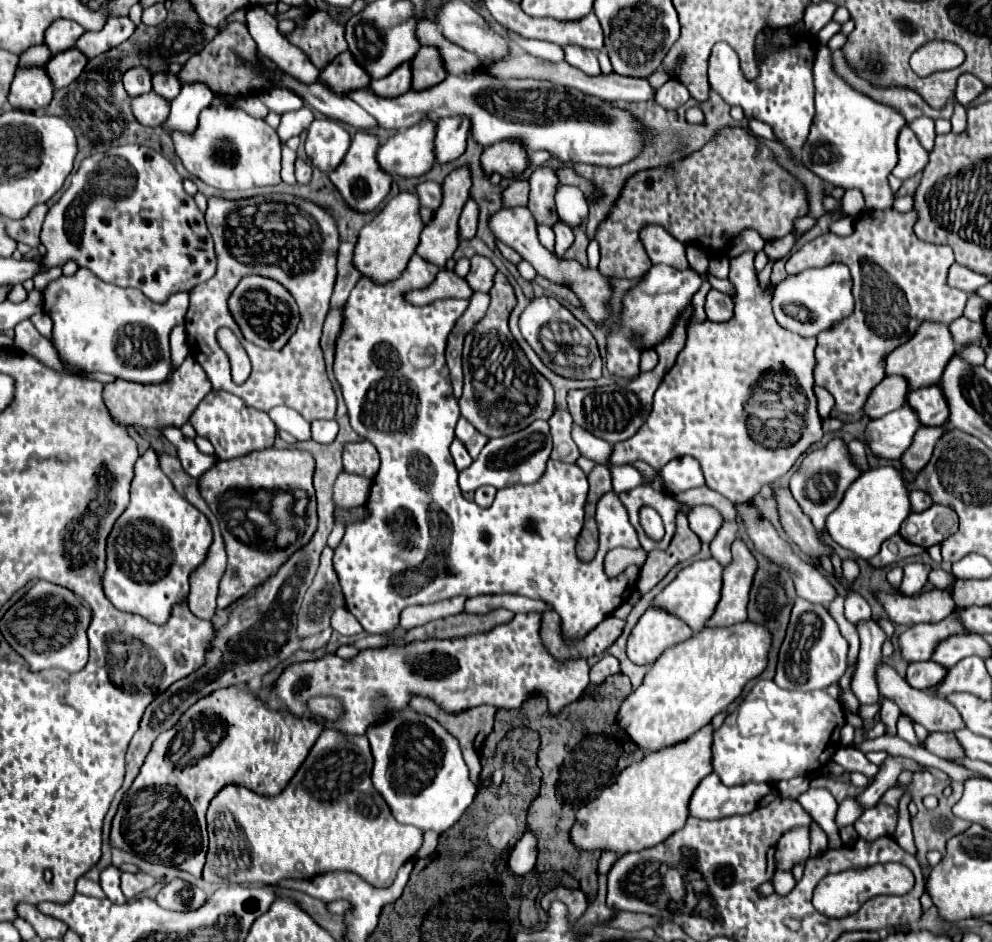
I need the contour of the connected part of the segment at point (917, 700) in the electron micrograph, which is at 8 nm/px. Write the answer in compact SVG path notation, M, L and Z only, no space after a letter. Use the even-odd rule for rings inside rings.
M882 664L878 668L878 686L880 686L880 692L882 696L888 696L888 698L894 698L896 704L900 706L902 712L906 712L908 716L912 716L918 724L922 724L926 730L930 732L956 732L960 728L964 728L964 720L960 716L960 712L954 708L954 704L950 704L948 700L940 698L940 696L934 696L930 694L928 690L916 690L912 688L904 678L898 676L898 672L888 666L888 664Z

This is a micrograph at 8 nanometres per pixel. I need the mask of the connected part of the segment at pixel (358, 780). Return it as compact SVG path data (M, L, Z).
M328 728L316 740L308 758L280 794L260 796L238 784L228 784L224 790L220 790L212 800L212 812L218 814L222 806L232 812L250 848L250 864L246 870L236 870L236 882L278 884L286 878L310 878L328 870L344 870L356 872L374 886L390 886L404 860L414 858L414 854L420 850L424 832L416 826L396 822L384 798L372 788L372 764L374 760L366 736L344 736L334 728Z

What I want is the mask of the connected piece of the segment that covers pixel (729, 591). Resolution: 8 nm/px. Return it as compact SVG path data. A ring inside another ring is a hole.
M740 540L732 544L732 562L724 568L722 598L714 616L706 626L730 626L746 620L748 592L752 588L752 576L756 574L758 560Z

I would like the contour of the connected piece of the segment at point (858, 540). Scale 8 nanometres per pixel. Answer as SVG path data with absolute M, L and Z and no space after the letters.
M894 466L870 468L845 492L840 506L828 516L826 530L830 532L834 542L850 550L854 558L870 560L872 556L876 556L876 552L880 552L884 540L898 534L902 522L912 512L908 496L910 492L900 470L896 470Z

